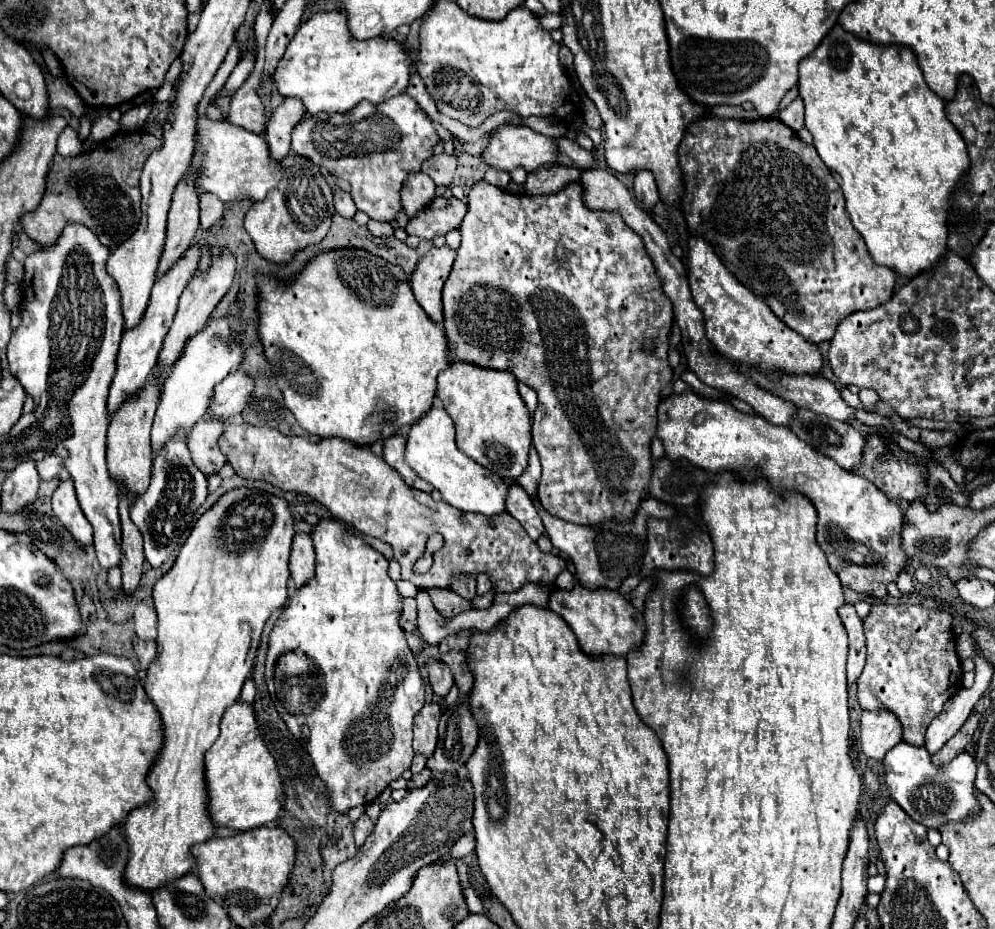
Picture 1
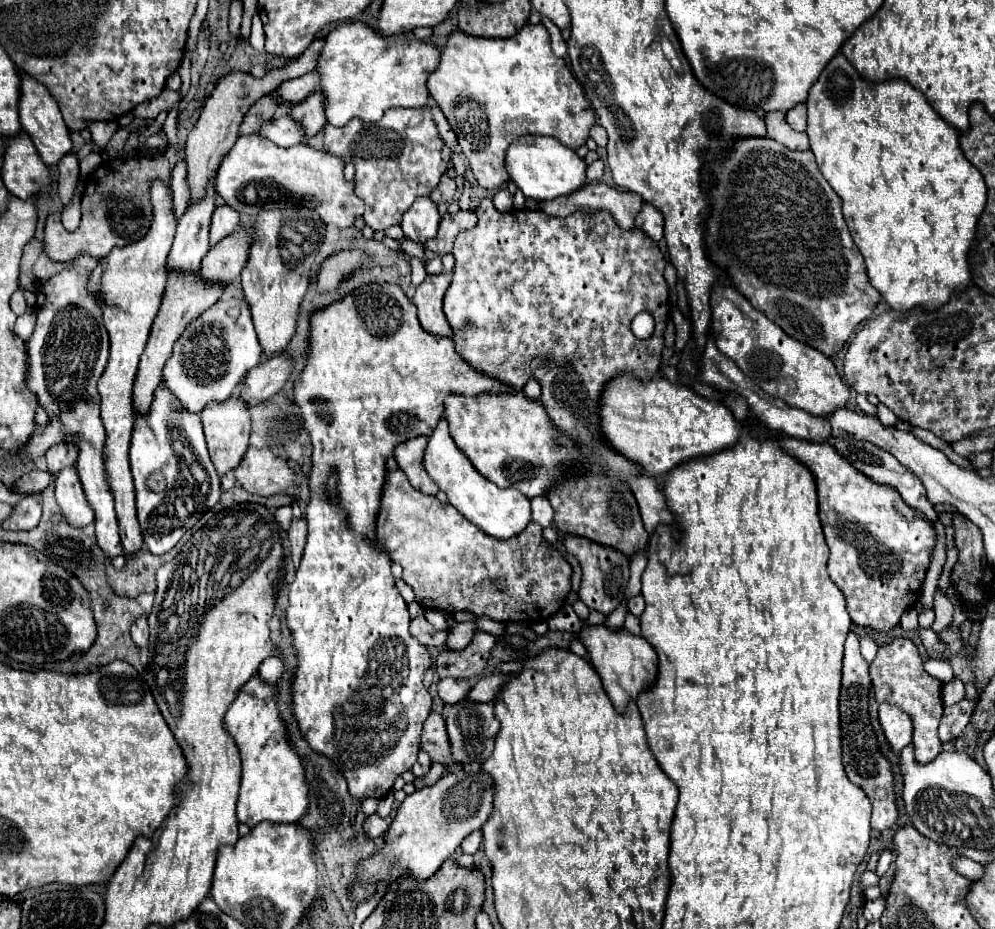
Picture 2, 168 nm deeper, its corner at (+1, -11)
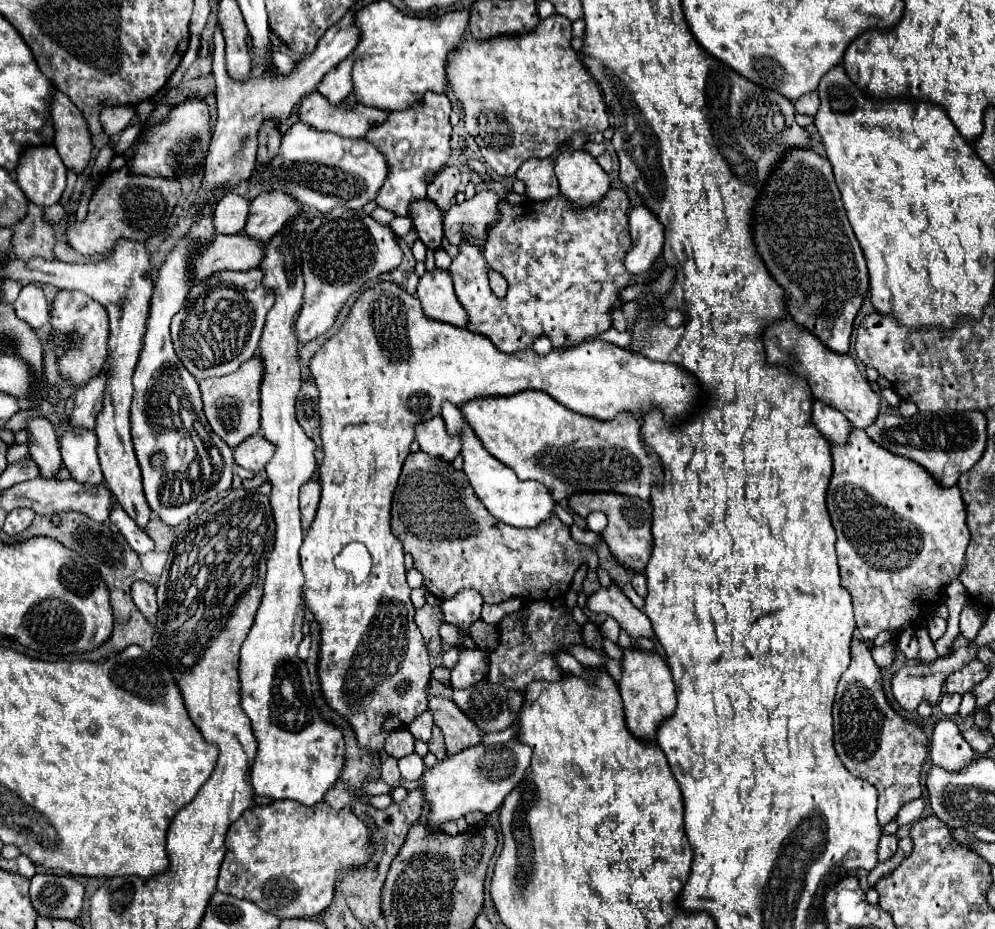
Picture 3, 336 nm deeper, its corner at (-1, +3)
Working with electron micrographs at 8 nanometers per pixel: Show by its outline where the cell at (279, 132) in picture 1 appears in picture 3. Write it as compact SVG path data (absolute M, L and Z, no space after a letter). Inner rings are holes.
M352 55L346 57L332 71L328 71L324 75L324 79L320 81L320 85L316 87L316 91L320 95L324 95L328 101L332 101L332 105L338 105L340 101L344 101L352 93L350 73L352 73Z

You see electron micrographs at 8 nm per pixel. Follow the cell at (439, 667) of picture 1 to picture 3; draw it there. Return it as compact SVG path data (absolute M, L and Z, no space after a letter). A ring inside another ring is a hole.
M466 649L450 673L450 687L468 689L470 685L486 679L486 673L488 673L486 653L480 649Z

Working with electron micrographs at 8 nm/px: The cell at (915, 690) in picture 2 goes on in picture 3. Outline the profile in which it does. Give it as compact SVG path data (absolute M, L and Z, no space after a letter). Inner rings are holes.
M942 719L934 725L930 737L930 759L948 771L958 771L974 759L970 743L962 737L962 731L954 721Z

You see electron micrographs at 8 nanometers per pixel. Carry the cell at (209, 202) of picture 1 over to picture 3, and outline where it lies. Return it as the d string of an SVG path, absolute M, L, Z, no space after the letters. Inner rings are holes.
M226 193L212 213L216 233L224 235L240 233L240 229L244 229L246 225L246 217L248 217L248 201L236 193Z

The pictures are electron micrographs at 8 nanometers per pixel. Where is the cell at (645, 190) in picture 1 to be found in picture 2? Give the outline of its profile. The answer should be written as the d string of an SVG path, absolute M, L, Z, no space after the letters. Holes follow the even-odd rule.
M644 203L640 213L636 215L634 219L634 227L644 231L652 241L660 241L662 239L662 231L664 231L664 219L662 219L662 213L652 207L650 203Z

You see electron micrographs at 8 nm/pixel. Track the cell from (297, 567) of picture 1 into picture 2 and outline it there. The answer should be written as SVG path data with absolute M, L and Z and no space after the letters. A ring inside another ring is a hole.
M292 517L290 529L288 529L288 539L290 539L290 557L292 563L298 567L304 545L306 545L306 517Z

